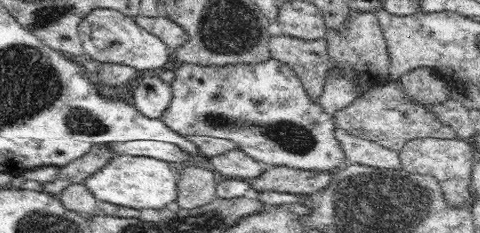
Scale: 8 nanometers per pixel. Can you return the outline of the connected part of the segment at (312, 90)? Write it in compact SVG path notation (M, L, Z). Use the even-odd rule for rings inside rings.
M278 36L268 38L268 43L270 43L271 58L289 64L300 77L309 99L318 103L327 71L326 40L305 42L293 37Z

